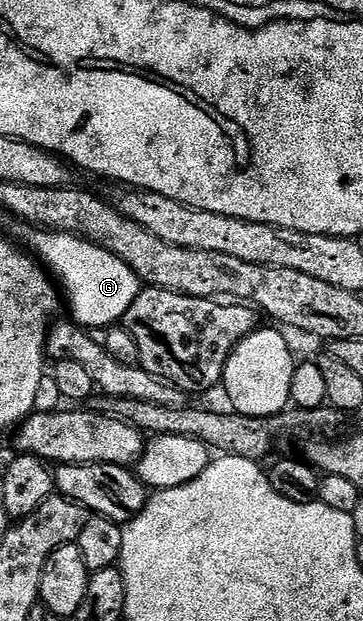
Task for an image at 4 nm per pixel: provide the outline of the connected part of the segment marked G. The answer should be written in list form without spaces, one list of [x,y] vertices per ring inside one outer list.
[[[35,228],[30,232],[32,233],[30,253],[37,256],[38,261],[57,279],[65,295],[66,305],[67,302],[71,305],[70,317],[74,321],[84,328],[95,328],[91,326],[110,328],[124,318],[129,304],[133,304],[133,300],[141,289],[139,278],[125,260],[118,258],[113,251],[106,250],[95,242],[90,242],[88,238],[78,238],[76,234],[52,232],[46,228]]]

